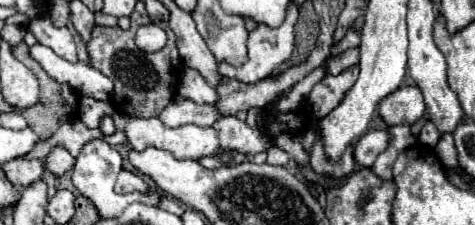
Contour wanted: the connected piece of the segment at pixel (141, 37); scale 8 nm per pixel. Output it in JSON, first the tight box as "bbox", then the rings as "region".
{"bbox":[136,24,166,52],"region":[[[156,24],[140,26],[136,32],[136,46],[144,52],[158,52],[166,44],[166,34]]]}

